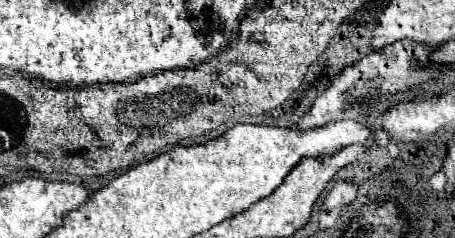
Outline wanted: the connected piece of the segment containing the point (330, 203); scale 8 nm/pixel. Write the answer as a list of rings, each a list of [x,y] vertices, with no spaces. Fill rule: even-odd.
[[[340,180],[340,182],[336,182],[336,186],[330,190],[330,194],[326,196],[326,200],[324,200],[324,210],[336,210],[336,208],[344,208],[344,206],[348,206],[354,198],[356,198],[356,184],[350,184],[350,182],[346,182],[346,180]]]

